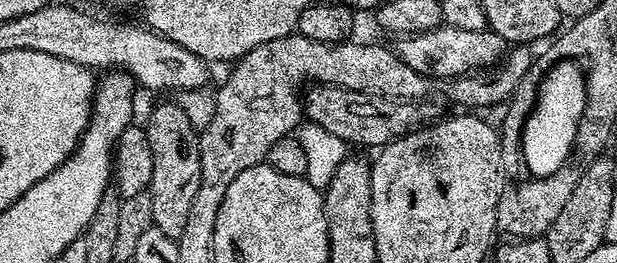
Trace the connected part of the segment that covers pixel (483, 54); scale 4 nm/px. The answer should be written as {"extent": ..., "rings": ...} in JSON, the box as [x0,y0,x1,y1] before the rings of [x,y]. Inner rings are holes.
{"extent":[395,25,507,81],"rings":[[[442,25],[435,29],[427,29],[423,33],[402,35],[396,43],[395,50],[399,58],[407,65],[411,65],[415,73],[428,75],[434,81],[457,79],[468,71],[480,71],[492,67],[494,63],[500,63],[507,54],[505,39],[488,29],[476,31]]]}

